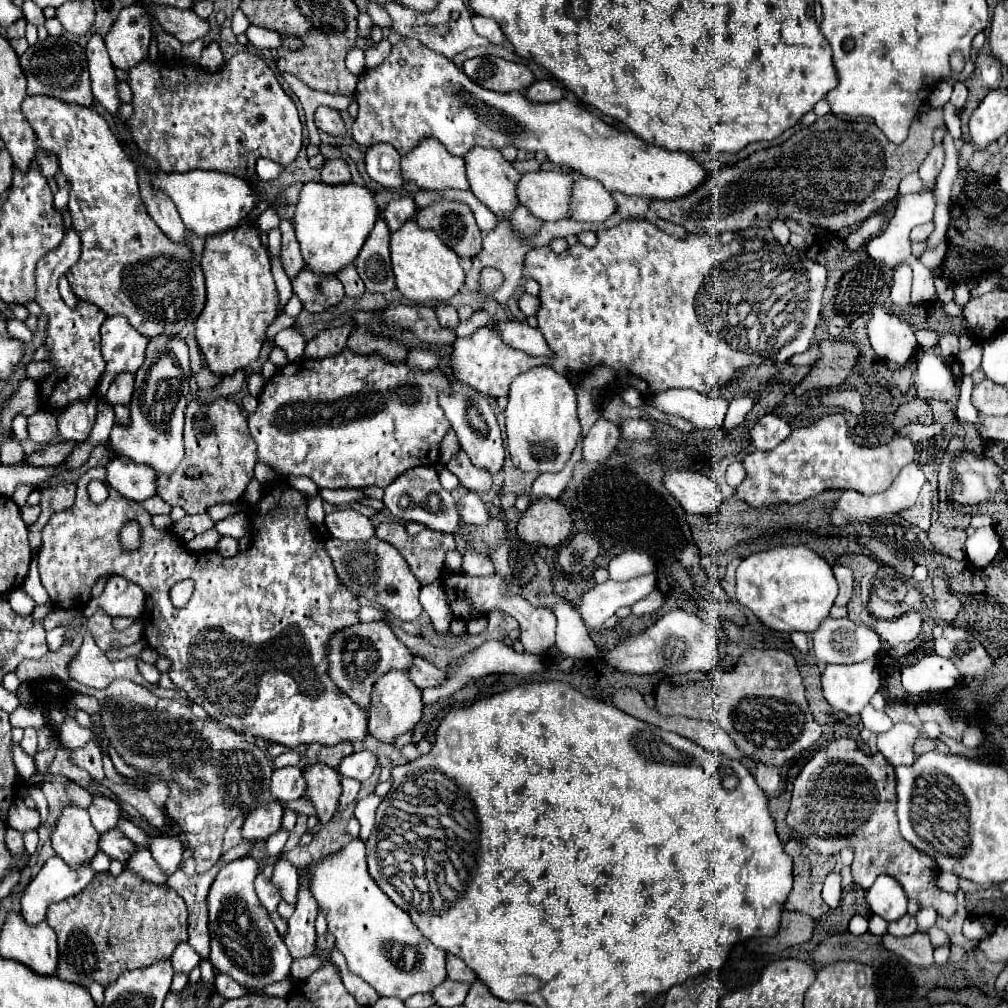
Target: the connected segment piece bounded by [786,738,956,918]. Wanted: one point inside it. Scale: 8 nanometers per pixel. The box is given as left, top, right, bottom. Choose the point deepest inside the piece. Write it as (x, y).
(844, 798)

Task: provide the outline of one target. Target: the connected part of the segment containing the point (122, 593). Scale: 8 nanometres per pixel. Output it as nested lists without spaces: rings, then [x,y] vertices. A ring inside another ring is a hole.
[[[110,576],[104,592],[98,598],[92,598],[84,610],[86,616],[96,610],[104,610],[108,616],[132,616],[138,618],[144,610],[144,592],[138,584],[126,580],[124,576]]]

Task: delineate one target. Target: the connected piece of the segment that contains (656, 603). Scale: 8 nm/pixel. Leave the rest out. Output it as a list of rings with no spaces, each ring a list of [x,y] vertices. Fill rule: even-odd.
[[[654,590],[652,594],[648,594],[648,596],[642,598],[638,604],[632,606],[632,614],[634,614],[634,616],[652,614],[652,612],[656,612],[662,604],[664,604],[664,596],[660,594],[660,590]]]

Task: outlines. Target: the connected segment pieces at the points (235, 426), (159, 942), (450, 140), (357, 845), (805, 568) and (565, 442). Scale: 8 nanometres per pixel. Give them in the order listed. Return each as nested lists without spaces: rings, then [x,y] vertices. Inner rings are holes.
[[[218,398],[212,404],[202,404],[198,400],[192,400],[186,408],[186,424],[184,424],[184,460],[172,474],[158,474],[158,496],[168,502],[170,506],[180,506],[188,514],[200,514],[206,512],[206,508],[220,504],[220,502],[236,502],[242,498],[248,482],[254,478],[254,466],[256,466],[256,446],[254,438],[250,436],[246,416],[242,414],[240,406],[228,398]],[[196,466],[202,476],[198,480],[190,480],[184,476],[184,468]]]
[[[124,870],[120,876],[112,876],[110,872],[102,872],[102,878],[94,878],[82,894],[74,894],[58,904],[48,908],[48,926],[58,936],[58,978],[66,982],[74,982],[78,986],[88,988],[92,982],[100,982],[102,986],[114,982],[122,972],[152,966],[152,962],[168,960],[174,948],[188,940],[188,912],[182,898],[170,890],[170,886],[158,886],[138,878],[134,872]]]
[[[402,38],[400,42],[396,42],[392,46],[390,56],[380,66],[364,70],[358,76],[356,102],[360,106],[360,112],[352,126],[354,140],[362,146],[372,146],[378,142],[392,144],[400,156],[408,154],[422,138],[440,140],[440,144],[444,144],[444,148],[450,154],[460,158],[464,158],[474,146],[496,148],[496,150],[502,150],[504,146],[514,146],[518,150],[528,150],[528,152],[544,150],[548,154],[548,160],[552,160],[554,164],[568,166],[586,178],[594,178],[602,182],[610,192],[618,190],[630,196],[648,196],[662,200],[674,200],[686,196],[694,192],[708,178],[708,172],[686,152],[668,152],[666,148],[646,144],[630,130],[620,132],[604,124],[604,120],[600,120],[596,114],[572,104],[566,98],[554,104],[532,104],[522,94],[498,94],[484,90],[482,86],[474,84],[452,60],[422,46],[422,42],[414,38]],[[474,104],[484,106],[494,116],[498,116],[498,120],[482,116],[480,108]]]
[[[360,838],[352,840],[346,848],[342,848],[336,854],[324,856],[318,862],[310,866],[312,880],[310,880],[310,890],[314,898],[320,904],[320,910],[326,912],[328,920],[328,930],[336,938],[336,948],[346,956],[346,962],[354,974],[358,974],[362,980],[372,984],[380,996],[396,996],[400,1000],[410,998],[412,994],[420,992],[432,992],[438,984],[444,982],[446,978],[446,952],[438,946],[434,946],[414,924],[410,922],[410,916],[400,910],[372,880],[366,868],[366,854],[364,854],[364,842]],[[390,948],[416,948],[416,960],[410,970],[404,968],[404,960],[394,960]]]
[[[778,546],[756,552],[740,562],[736,570],[736,600],[776,632],[814,632],[828,616],[838,584],[830,564],[808,546]]]
[[[550,366],[532,368],[514,378],[504,410],[510,460],[522,472],[560,472],[580,438],[574,386]]]

